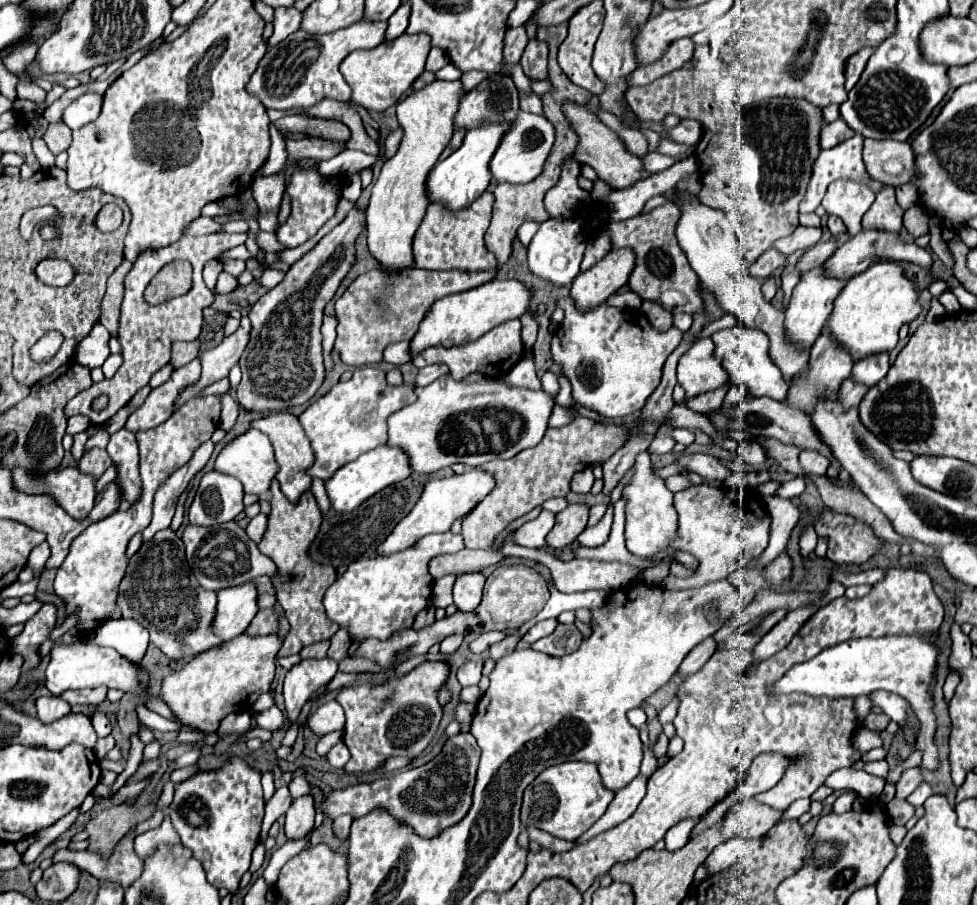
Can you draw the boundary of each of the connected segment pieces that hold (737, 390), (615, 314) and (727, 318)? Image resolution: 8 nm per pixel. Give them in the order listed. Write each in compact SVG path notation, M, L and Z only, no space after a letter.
M732 384L723 402L725 405L737 405L745 399L747 394L746 388Z
M558 299L558 307L564 309L566 317L562 325L554 331L552 337L552 357L556 363L562 365L562 373L568 375L572 383L572 397L576 403L598 411L602 417L616 417L616 415L630 415L634 411L640 411L646 403L646 397L650 397L652 389L658 387L662 365L666 357L680 345L682 331L676 327L670 327L668 331L660 331L650 325L646 315L642 311L632 309L616 309L610 305L600 305L592 311L578 311L570 299Z
M724 315L722 319L718 319L718 321L714 321L714 323L710 323L708 327L704 327L702 329L702 333L700 333L700 337L710 337L710 333L714 333L714 331L718 331L718 329L724 329L724 327L734 327L738 323L738 319L734 317L734 315Z

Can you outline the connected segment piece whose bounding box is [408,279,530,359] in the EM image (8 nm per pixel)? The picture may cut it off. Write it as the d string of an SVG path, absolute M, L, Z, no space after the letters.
M494 279L494 281L488 281L480 287L444 297L444 299L436 301L426 311L426 317L422 319L414 339L410 341L410 349L408 349L410 357L416 359L424 349L428 349L432 345L458 347L458 345L466 345L470 341L476 341L484 333L494 329L496 325L510 321L514 317L522 317L528 309L528 301L530 301L530 293L516 279L506 279L506 281Z

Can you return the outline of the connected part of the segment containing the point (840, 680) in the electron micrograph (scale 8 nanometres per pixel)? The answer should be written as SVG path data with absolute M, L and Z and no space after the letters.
M862 637L862 639L848 639L844 643L838 643L834 647L822 649L816 657L794 665L774 681L772 687L766 689L770 697L776 695L790 695L790 693L804 693L810 697L858 697L868 695L876 689L884 689L890 693L898 693L904 699L912 703L912 709L916 711L920 721L926 721L926 729L920 729L916 749L924 751L922 767L936 769L936 745L932 741L936 731L936 717L934 717L934 703L928 693L928 683L932 679L932 673L936 669L938 649L936 649L936 637L932 641L924 641L920 637Z

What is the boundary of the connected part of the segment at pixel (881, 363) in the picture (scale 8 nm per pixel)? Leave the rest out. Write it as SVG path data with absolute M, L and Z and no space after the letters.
M878 355L878 357L866 357L862 361L858 361L852 367L852 377L856 383L862 383L866 387L874 387L880 379L886 377L890 367L888 355Z

